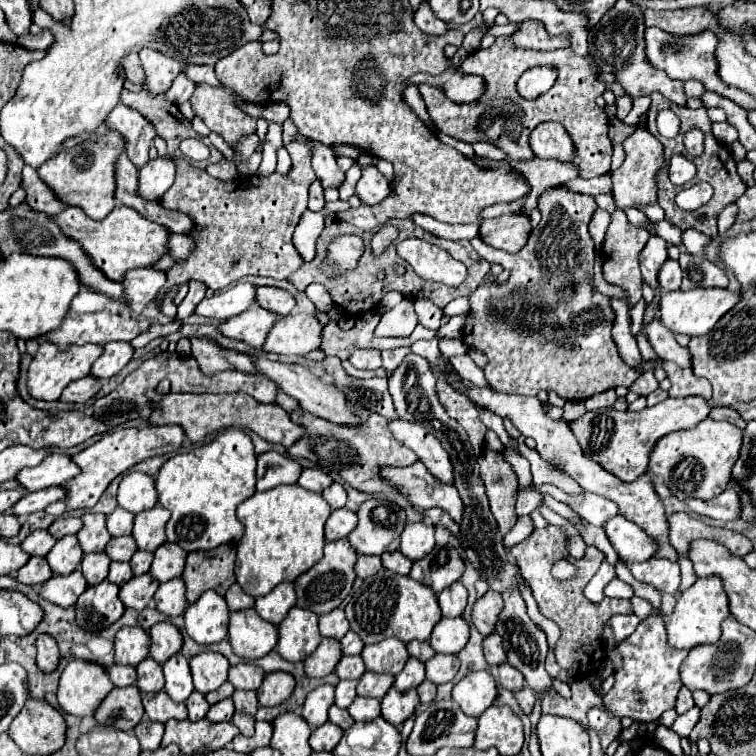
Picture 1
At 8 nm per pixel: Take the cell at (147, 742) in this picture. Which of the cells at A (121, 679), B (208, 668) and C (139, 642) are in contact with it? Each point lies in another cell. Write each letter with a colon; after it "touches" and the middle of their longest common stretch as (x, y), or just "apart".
A: apart
B: apart
C: apart

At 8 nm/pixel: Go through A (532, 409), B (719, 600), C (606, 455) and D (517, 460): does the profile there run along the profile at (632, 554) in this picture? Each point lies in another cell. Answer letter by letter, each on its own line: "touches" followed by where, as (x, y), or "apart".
A: touches (643, 531)
B: apart
C: apart
D: apart

